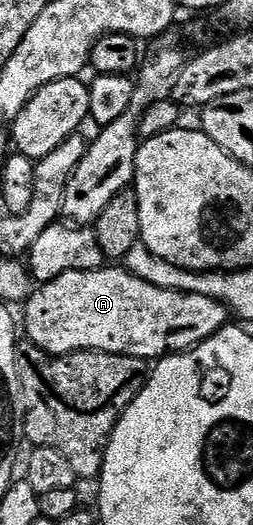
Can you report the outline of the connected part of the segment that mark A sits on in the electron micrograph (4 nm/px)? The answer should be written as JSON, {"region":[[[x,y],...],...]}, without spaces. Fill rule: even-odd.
{"region":[[[122,266],[60,274],[60,278],[35,287],[24,308],[25,339],[50,356],[107,352],[157,362],[163,356],[190,351],[228,324],[228,309],[216,298],[152,286]]]}

